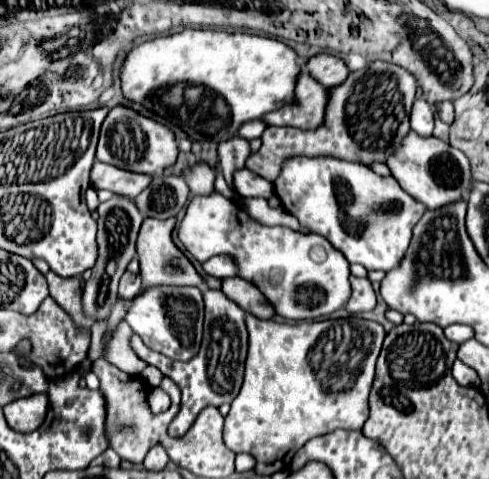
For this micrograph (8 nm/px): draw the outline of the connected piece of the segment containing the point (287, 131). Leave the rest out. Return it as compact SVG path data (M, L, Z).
M375 61L363 71L353 71L343 85L329 89L331 105L327 107L327 121L323 123L323 127L315 131L301 131L295 127L269 127L263 133L261 149L247 159L247 169L257 173L259 177L275 181L281 173L283 163L295 155L303 155L303 157L321 157L321 155L327 157L329 155L329 157L337 157L345 161L359 161L365 165L371 165L375 161L387 161L387 155L395 153L395 149L403 143L403 139L407 137L411 129L409 113L415 101L415 91L417 91L415 77L411 77L411 73L407 73L399 65L387 65L383 61Z

